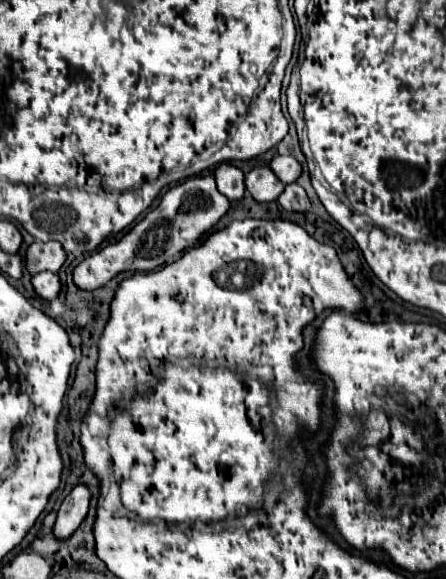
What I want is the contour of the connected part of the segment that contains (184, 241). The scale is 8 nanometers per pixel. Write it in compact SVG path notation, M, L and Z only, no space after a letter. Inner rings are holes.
M197 176L185 180L183 184L165 192L159 206L151 210L141 222L137 222L119 242L87 256L73 270L75 286L81 290L97 290L121 272L149 272L171 264L183 250L201 244L203 234L209 232L227 214L229 206L231 202L215 188L213 176Z

